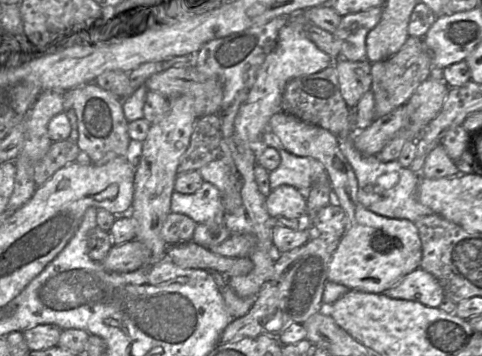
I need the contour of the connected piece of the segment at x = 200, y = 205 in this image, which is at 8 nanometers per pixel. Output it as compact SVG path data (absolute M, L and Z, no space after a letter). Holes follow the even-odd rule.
M207 181L193 194L174 191L171 197L171 212L184 214L196 223L193 242L205 248L222 244L232 235L225 224L220 191ZM208 223L217 225L216 237L210 235Z

